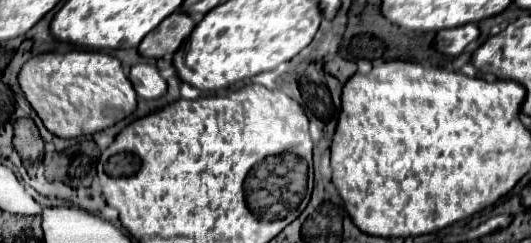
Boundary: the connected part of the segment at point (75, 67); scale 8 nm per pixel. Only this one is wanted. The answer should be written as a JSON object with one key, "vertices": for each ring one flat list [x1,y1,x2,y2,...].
{"vertices":[[70,50,66,54,40,54,22,66,18,82,44,126,60,138,78,138,106,130,130,116,138,104,138,94,124,74,122,62,106,52]]}

